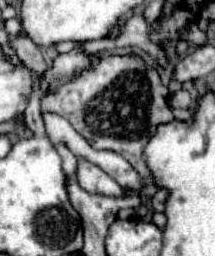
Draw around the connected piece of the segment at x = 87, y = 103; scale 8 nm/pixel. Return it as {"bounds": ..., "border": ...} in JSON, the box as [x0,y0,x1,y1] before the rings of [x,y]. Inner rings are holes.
{"bounds":[42,56,174,196],"border":[[[108,56],[96,60],[94,68],[84,70],[74,82],[62,86],[56,94],[46,94],[42,100],[42,112],[54,112],[64,116],[74,126],[74,130],[90,142],[92,148],[112,150],[124,156],[124,160],[134,166],[134,170],[146,184],[146,188],[142,188],[146,196],[150,170],[142,160],[142,150],[160,122],[174,120],[166,98],[168,88],[162,84],[160,74],[152,66],[148,66],[140,56]],[[70,92],[80,94],[80,104],[74,112],[66,112],[62,108],[62,100]]]}

